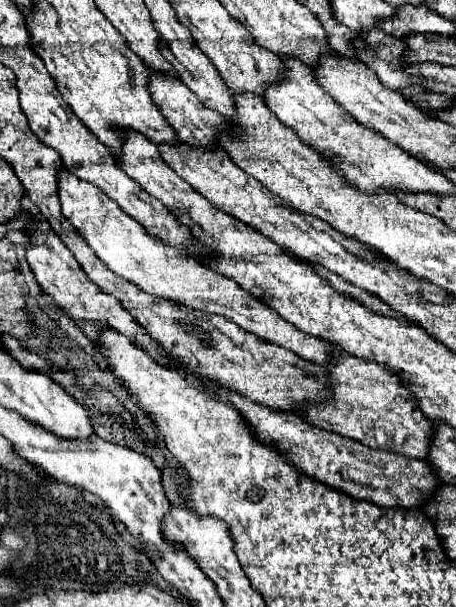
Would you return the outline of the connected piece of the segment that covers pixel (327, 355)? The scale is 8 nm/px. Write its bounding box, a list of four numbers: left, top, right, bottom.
[57,168,331,366]

